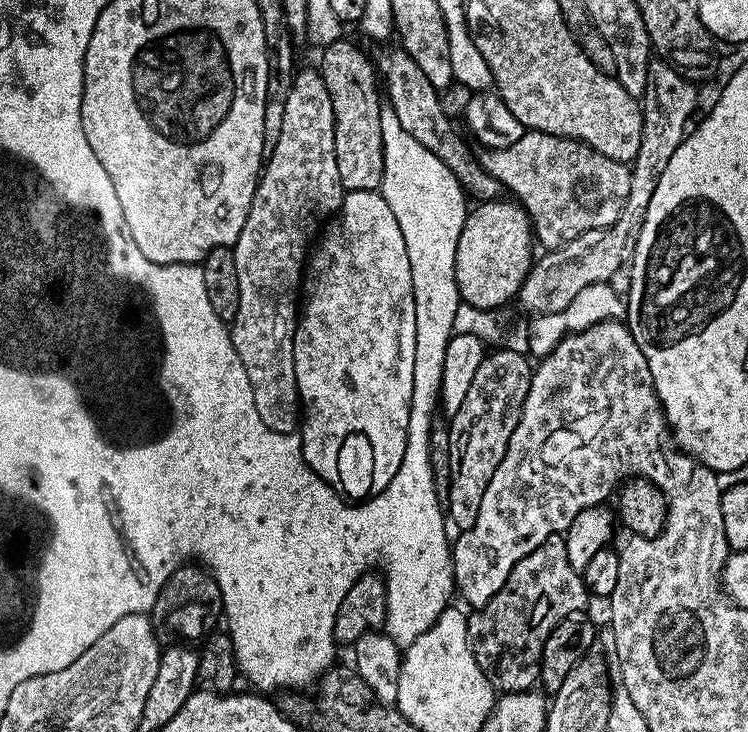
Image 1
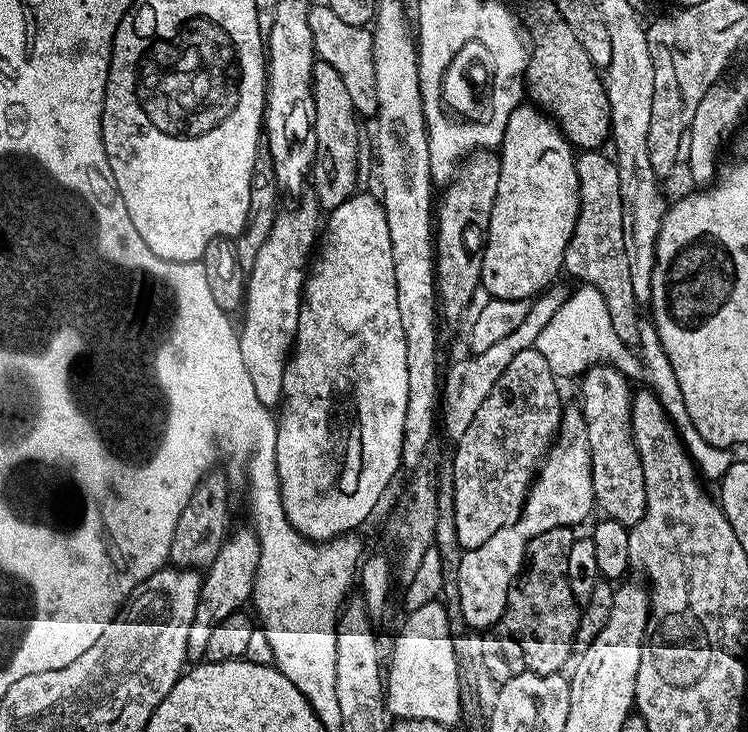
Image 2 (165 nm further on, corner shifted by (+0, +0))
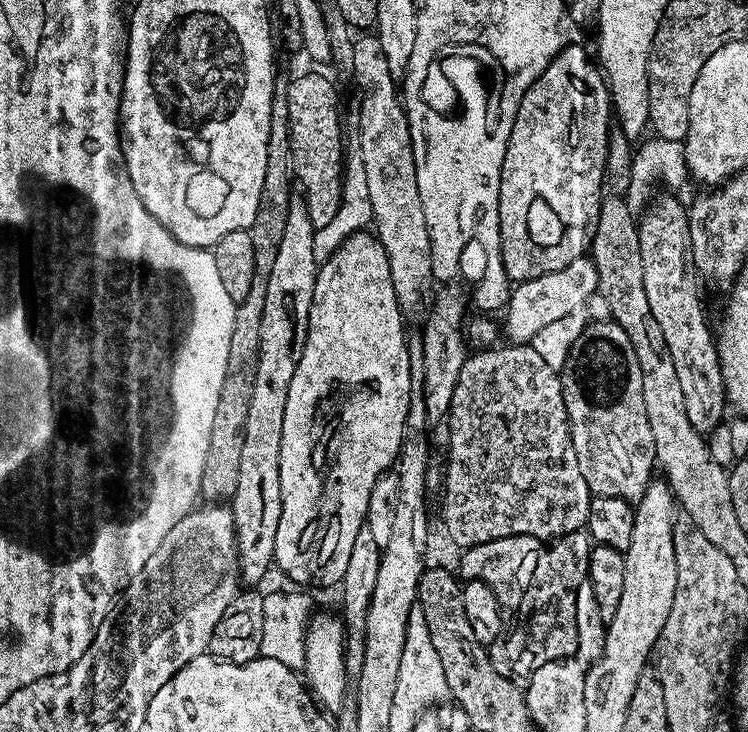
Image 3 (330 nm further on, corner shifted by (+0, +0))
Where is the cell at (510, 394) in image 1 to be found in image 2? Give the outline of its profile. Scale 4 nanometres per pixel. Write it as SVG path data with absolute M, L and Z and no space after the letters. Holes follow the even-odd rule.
M534 346L514 354L510 366L506 366L506 370L502 370L502 378L498 378L498 382L494 382L494 390L490 390L486 402L482 402L478 414L474 414L474 422L470 422L466 434L462 434L462 438L455 441L456 453L452 456L452 467L450 467L454 494L454 525L458 534L458 542L464 550L482 546L482 542L487 542L491 536L498 534L498 530L510 526L520 517L520 511L524 508L524 499L528 497L528 490L531 488L533 480L536 479L536 473L544 457L548 455L548 449L552 447L552 441L560 431L562 403L560 404L560 392L556 389L556 384L558 384L558 377L552 373L546 358Z

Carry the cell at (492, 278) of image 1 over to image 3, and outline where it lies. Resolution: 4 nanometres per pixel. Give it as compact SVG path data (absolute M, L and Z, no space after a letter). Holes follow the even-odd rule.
M577 42L568 45L561 50L551 62L542 70L542 74L526 90L522 102L518 106L518 114L514 118L514 126L510 132L510 142L506 146L506 158L502 158L502 170L500 171L500 197L498 198L498 214L500 215L500 257L502 266L506 270L509 281L519 282L530 278L542 278L542 274L554 274L554 270L560 270L570 266L570 262L577 260L579 256L589 251L592 243L592 235L598 222L600 202L606 192L606 158L608 157L608 130L614 124L614 109L610 89L606 83L606 77L598 67L597 61L584 60L588 52L583 48L583 43Z

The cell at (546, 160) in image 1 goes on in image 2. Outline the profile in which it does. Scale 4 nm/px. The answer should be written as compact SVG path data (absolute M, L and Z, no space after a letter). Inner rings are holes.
M584 150L577 155L576 169L580 186L580 213L574 234L566 246L563 271L569 272L581 285L596 288L602 294L614 322L614 330L624 344L640 343L642 323L636 313L638 301L630 274L630 262L624 253L626 225L622 210L622 190L618 186L616 161L611 155L603 156L600 150Z

